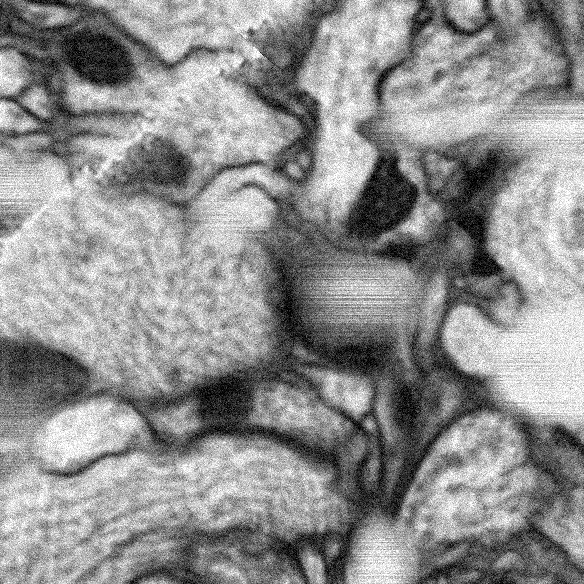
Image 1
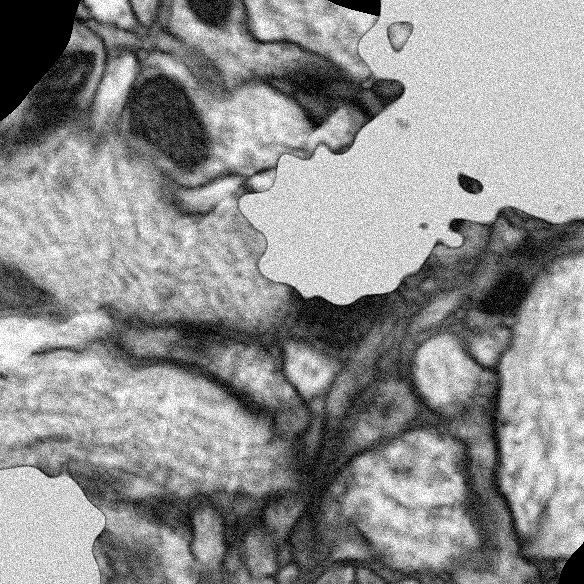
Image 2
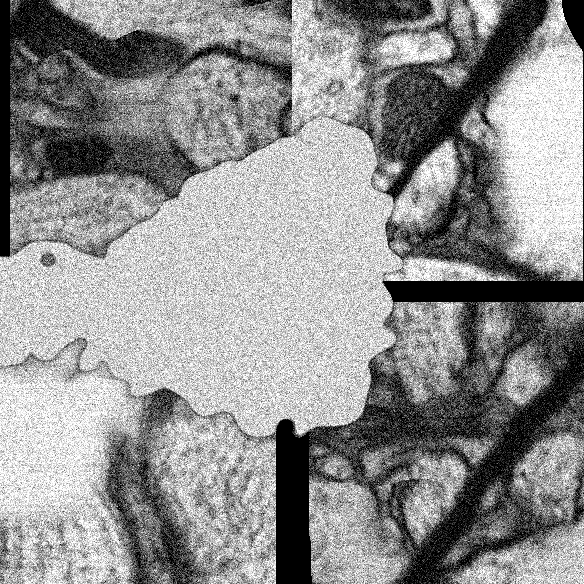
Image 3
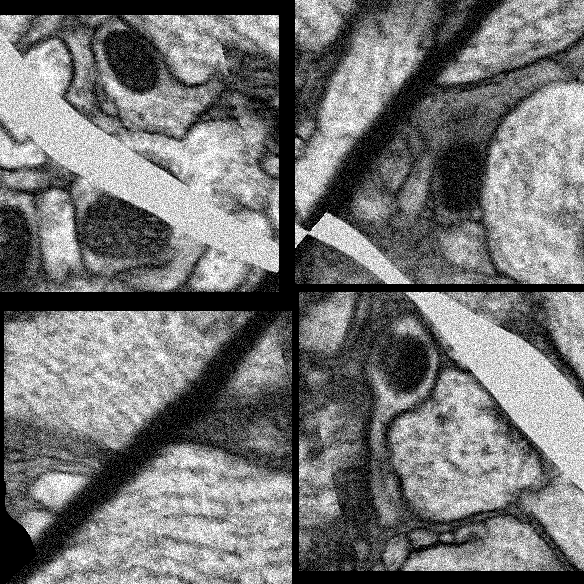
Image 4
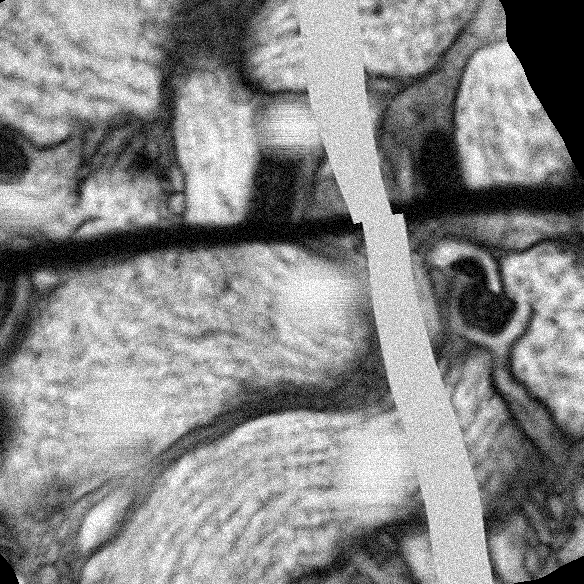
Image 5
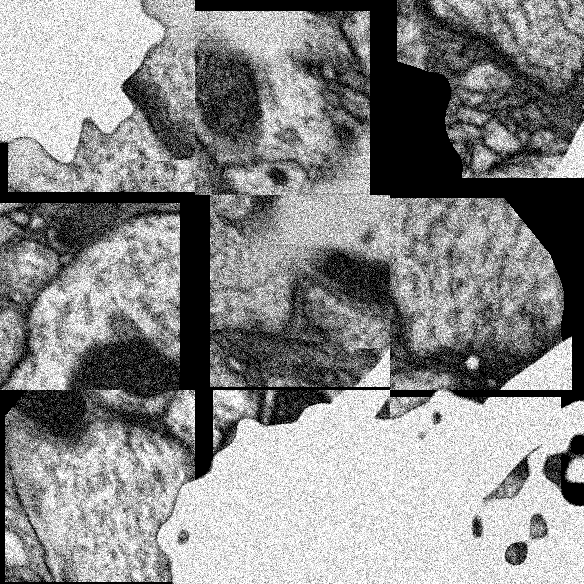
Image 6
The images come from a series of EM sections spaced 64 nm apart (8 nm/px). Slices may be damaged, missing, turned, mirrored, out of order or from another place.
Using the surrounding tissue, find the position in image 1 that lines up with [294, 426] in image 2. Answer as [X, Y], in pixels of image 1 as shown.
[354, 455]

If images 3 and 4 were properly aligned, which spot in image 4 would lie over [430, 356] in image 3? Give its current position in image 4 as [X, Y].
[276, 522]

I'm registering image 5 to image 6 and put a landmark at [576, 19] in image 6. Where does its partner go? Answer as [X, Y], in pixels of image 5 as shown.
[473, 424]

